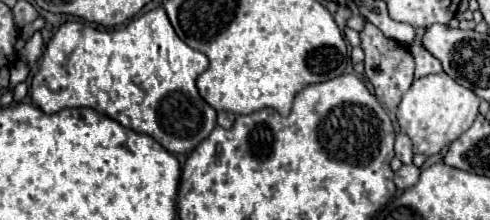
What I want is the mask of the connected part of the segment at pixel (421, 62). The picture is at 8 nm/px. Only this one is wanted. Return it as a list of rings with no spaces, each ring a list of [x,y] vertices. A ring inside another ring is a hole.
[[[416,28],[416,40],[410,44],[410,52],[412,52],[414,62],[416,62],[416,72],[414,72],[416,78],[442,72],[440,60],[436,60],[436,58],[422,46],[422,36],[424,36],[424,32],[426,32],[426,28]]]

